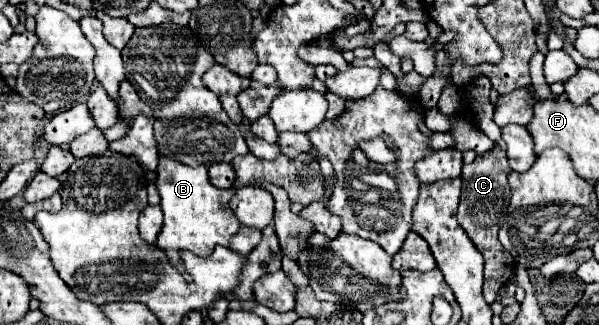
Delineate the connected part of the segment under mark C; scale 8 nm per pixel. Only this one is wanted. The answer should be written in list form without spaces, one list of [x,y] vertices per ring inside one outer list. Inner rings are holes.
[[[500,146],[478,156],[472,164],[464,164],[462,168],[462,198],[458,206],[458,222],[484,256],[484,296],[488,304],[494,304],[498,290],[510,280],[514,272],[512,254],[508,254],[498,242],[500,220],[506,214],[510,202],[510,188],[506,180],[508,172],[510,172],[508,158]]]

